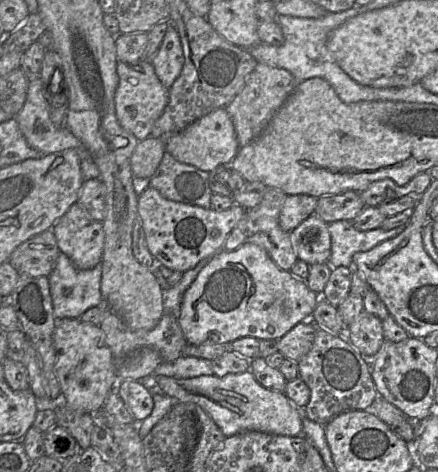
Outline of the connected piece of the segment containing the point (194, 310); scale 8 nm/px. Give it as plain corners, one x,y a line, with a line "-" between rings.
246,243
233,251
222,249
200,271
183,295
178,323
187,342
192,345
209,341
211,333
219,333
222,342
229,344
243,337
279,340
295,325
311,317
316,307
316,295
309,289
306,280
280,269
264,248

